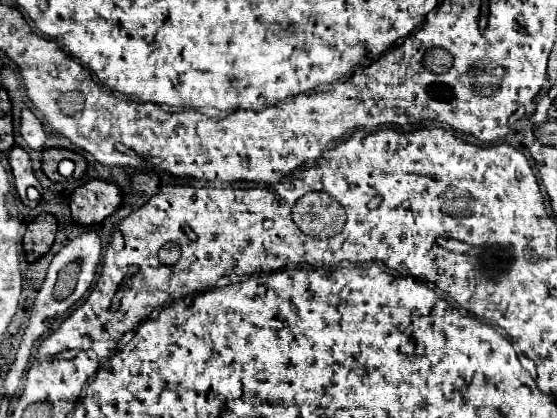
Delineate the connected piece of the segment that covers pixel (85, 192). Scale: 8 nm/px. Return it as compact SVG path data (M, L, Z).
M90 180L72 192L70 220L80 226L100 224L106 216L118 210L120 202L120 188L114 182Z

